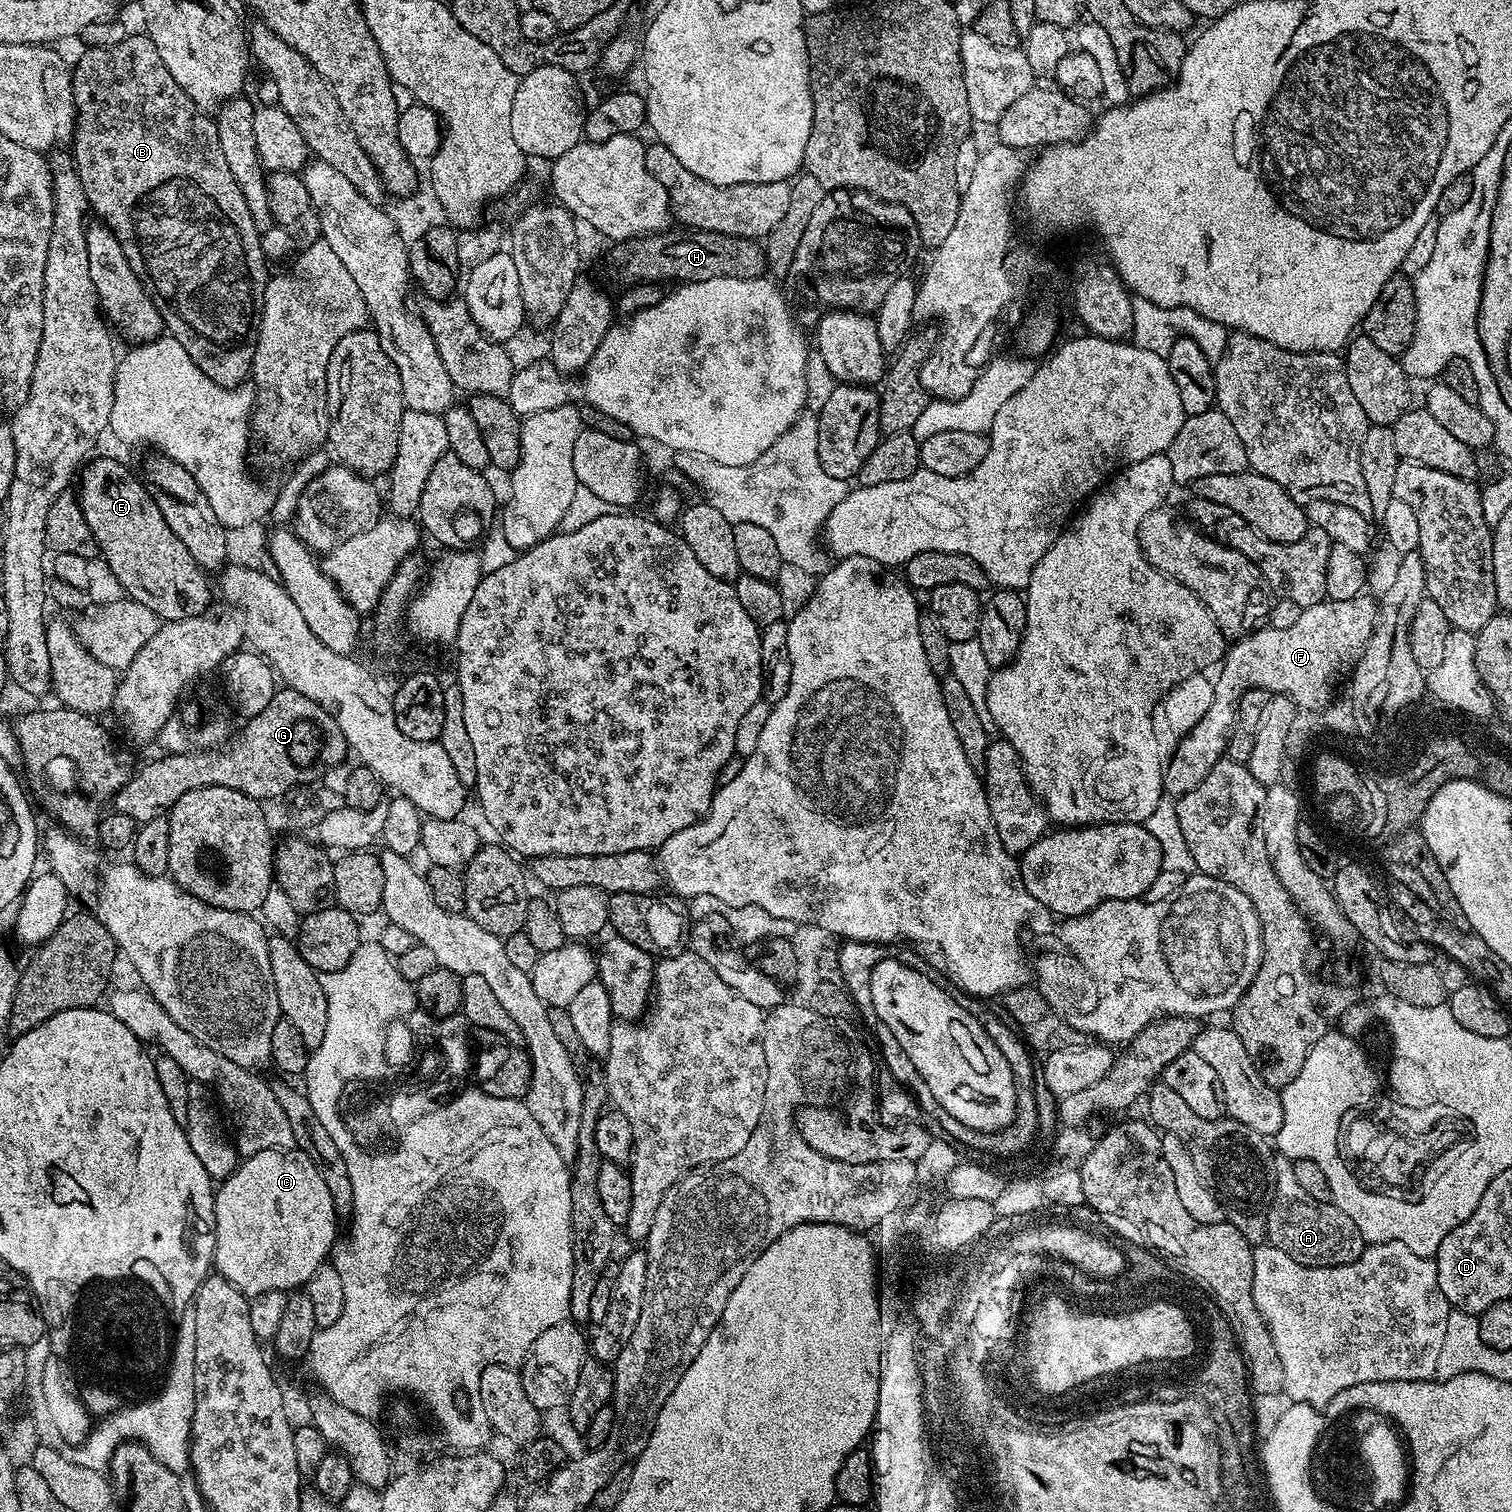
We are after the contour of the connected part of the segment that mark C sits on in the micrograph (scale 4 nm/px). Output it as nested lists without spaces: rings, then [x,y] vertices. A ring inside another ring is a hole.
[[[275,1148],[245,1156],[215,1193],[216,1245],[212,1263],[215,1271],[225,1276],[243,1296],[255,1298],[268,1292],[291,1293],[303,1289],[329,1259],[337,1243],[338,1217],[330,1189],[322,1174],[318,1174],[318,1165],[302,1151]]]

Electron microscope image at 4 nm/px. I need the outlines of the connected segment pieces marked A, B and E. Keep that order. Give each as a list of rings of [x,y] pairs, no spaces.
[[[1287,1158],[1277,1159],[1276,1162],[1276,1185],[1272,1188],[1272,1202],[1266,1213],[1268,1218],[1268,1230],[1266,1233],[1267,1243],[1274,1245],[1278,1250],[1286,1250],[1294,1262],[1302,1262],[1306,1266],[1342,1266],[1354,1262],[1363,1254],[1366,1242],[1360,1236],[1358,1226],[1342,1214],[1336,1205],[1318,1198],[1310,1198],[1306,1189],[1294,1178],[1294,1163]]]
[[[130,34],[118,46],[109,48],[89,48],[81,51],[80,61],[72,68],[72,93],[76,103],[76,130],[70,141],[70,155],[78,178],[82,182],[82,190],[88,199],[88,207],[97,212],[99,219],[118,238],[122,250],[128,259],[128,265],[134,274],[144,282],[144,289],[156,303],[164,327],[175,336],[182,346],[186,346],[186,354],[214,382],[223,388],[241,387],[249,379],[254,362],[254,350],[260,333],[260,319],[264,305],[264,291],[270,279],[269,265],[266,263],[263,248],[260,245],[261,229],[254,222],[250,210],[246,206],[246,198],[242,198],[242,190],[238,190],[238,182],[234,182],[234,174],[230,174],[230,166],[222,154],[222,142],[218,142],[216,121],[205,109],[195,104],[174,82],[170,70],[166,70],[166,62],[158,55],[158,46],[146,34]]]
[[[108,456],[101,460],[96,459],[89,459],[79,473],[78,499],[82,514],[86,518],[86,526],[90,526],[96,540],[99,555],[104,555],[113,578],[124,587],[123,595],[146,606],[146,610],[154,610],[154,614],[160,617],[161,621],[203,616],[209,611],[211,604],[208,603],[212,600],[212,592],[214,596],[213,585],[212,588],[208,585],[209,577],[204,569],[198,566],[198,562],[190,558],[190,550],[182,546],[178,534],[174,534],[174,530],[166,526],[166,518],[162,518],[162,510],[158,510],[158,502],[148,493],[143,479],[137,473],[135,476],[120,460],[111,460]]]

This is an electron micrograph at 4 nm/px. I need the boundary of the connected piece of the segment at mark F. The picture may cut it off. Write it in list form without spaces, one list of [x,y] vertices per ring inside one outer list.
[[[1361,594],[1349,600],[1329,600],[1325,598],[1322,603],[1315,604],[1303,609],[1301,617],[1293,627],[1286,630],[1274,629],[1271,626],[1257,628],[1248,636],[1241,636],[1235,641],[1236,644],[1227,649],[1224,659],[1219,665],[1220,673],[1214,676],[1214,698],[1210,702],[1210,710],[1187,734],[1179,737],[1180,745],[1172,756],[1172,761],[1167,761],[1164,768],[1164,790],[1173,798],[1184,796],[1187,792],[1194,790],[1196,786],[1214,764],[1226,756],[1230,734],[1234,730],[1238,702],[1246,690],[1261,688],[1270,694],[1289,696],[1297,707],[1316,707],[1324,703],[1324,697],[1328,696],[1328,677],[1332,676],[1333,670],[1342,666],[1342,661],[1353,657],[1357,649],[1364,649],[1366,642],[1372,637],[1372,631],[1376,625],[1376,614],[1378,604],[1375,599],[1371,600],[1368,594]]]

